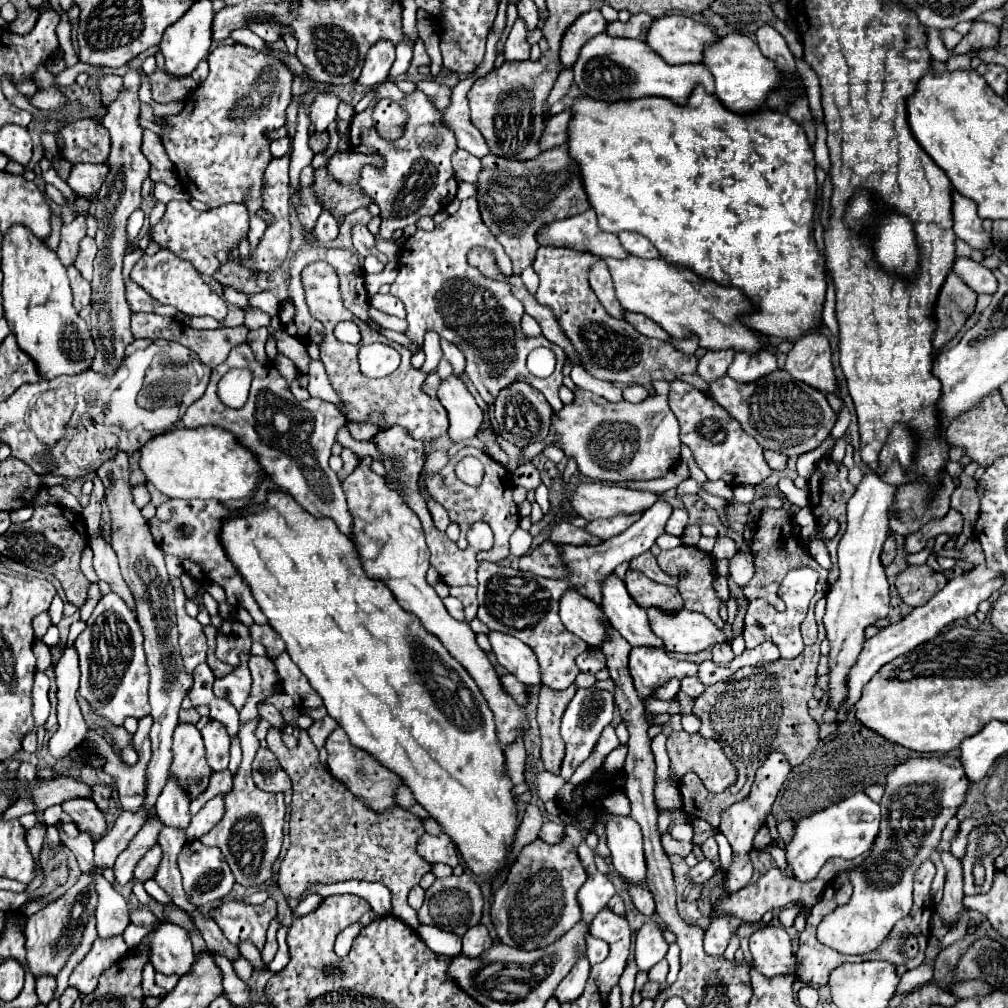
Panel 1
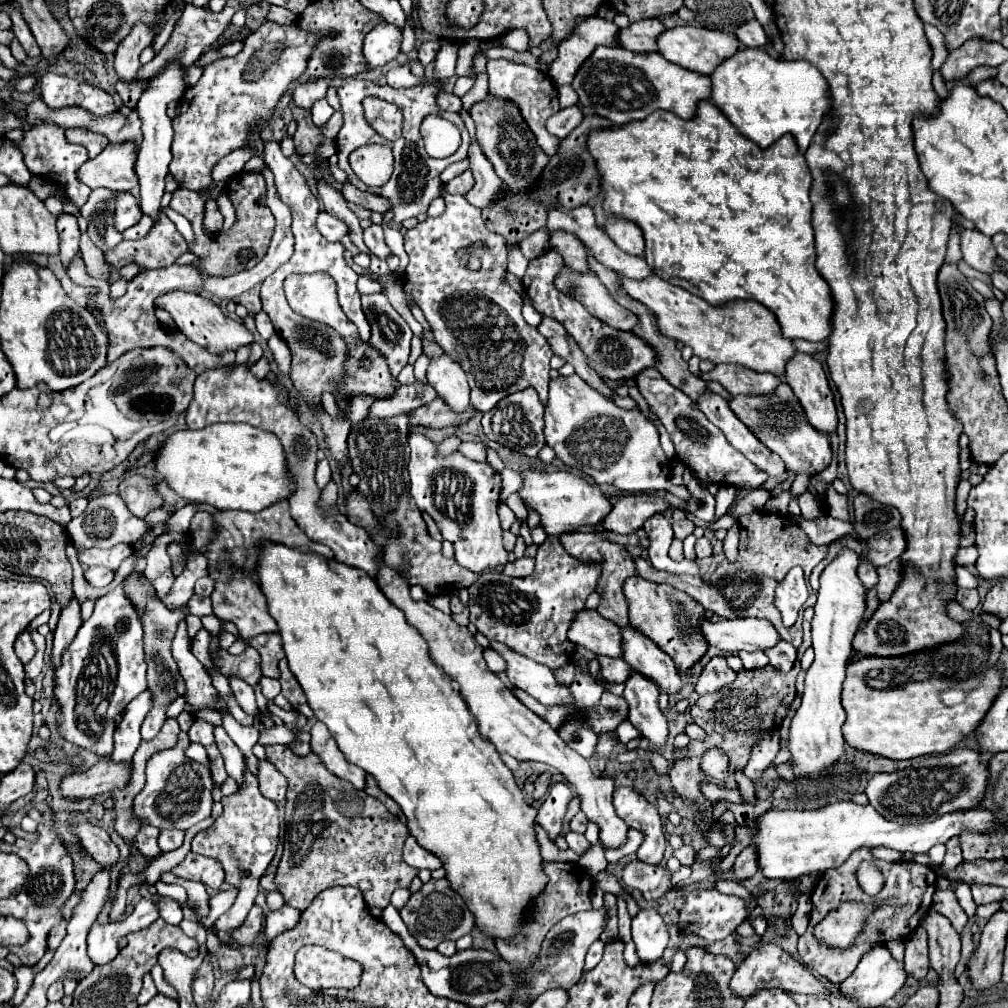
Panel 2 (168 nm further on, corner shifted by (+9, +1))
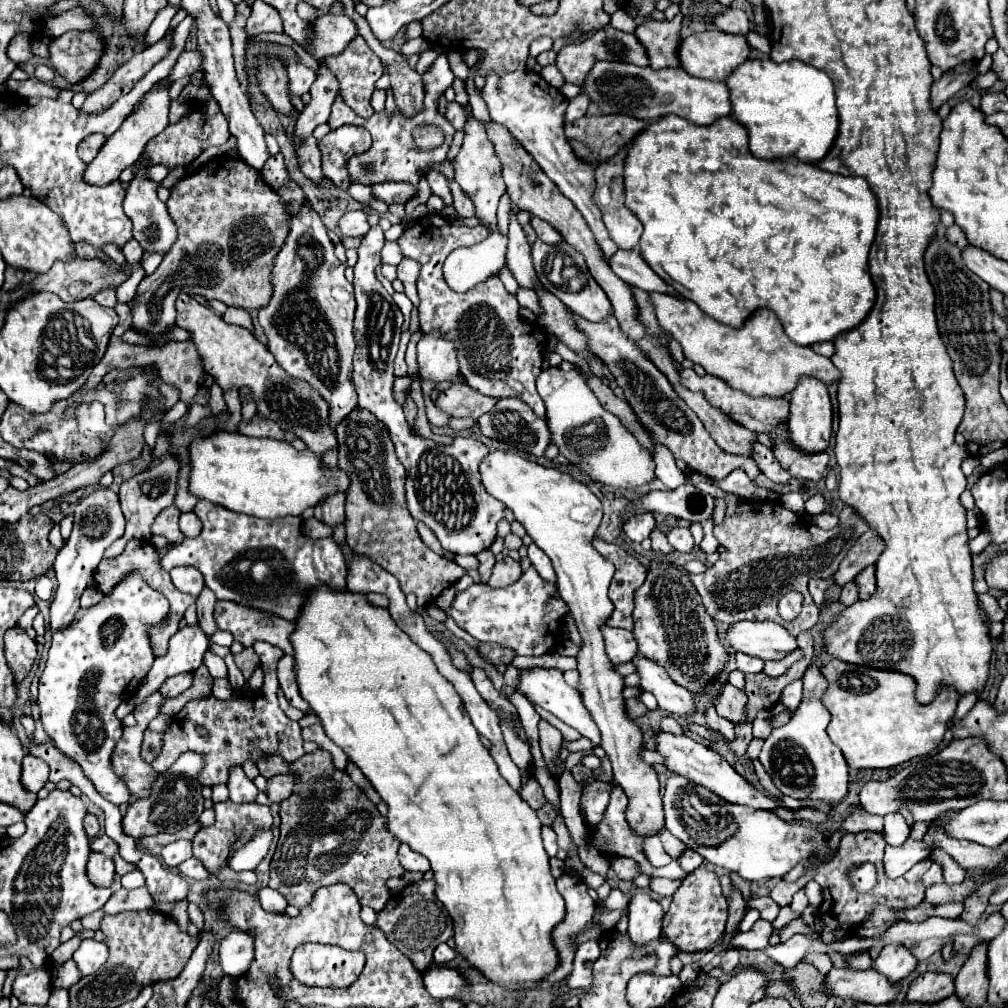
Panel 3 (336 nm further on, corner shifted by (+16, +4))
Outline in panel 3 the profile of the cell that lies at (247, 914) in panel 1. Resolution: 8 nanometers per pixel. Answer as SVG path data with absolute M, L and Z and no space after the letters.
M136 842L120 844L120 856L138 866L146 878L146 888L154 900L184 900L188 896L188 882L170 866L164 866L156 856L148 856L136 848Z

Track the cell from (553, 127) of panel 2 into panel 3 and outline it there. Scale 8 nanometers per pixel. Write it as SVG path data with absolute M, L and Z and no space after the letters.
M578 94L576 98L572 98L568 102L568 108L566 108L566 114L564 114L564 122L572 122L572 120L578 120L586 114L586 108L588 108L588 96L586 94Z

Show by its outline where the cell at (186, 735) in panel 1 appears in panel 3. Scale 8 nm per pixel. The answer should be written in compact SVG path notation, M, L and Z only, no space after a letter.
M196 752L180 754L180 758L172 764L170 770L156 776L148 796L128 804L126 816L122 820L124 832L138 840L142 836L150 836L158 832L176 832L188 824L198 822L198 816L204 810L202 784L198 782L198 774L202 768L204 768L204 754L196 754Z

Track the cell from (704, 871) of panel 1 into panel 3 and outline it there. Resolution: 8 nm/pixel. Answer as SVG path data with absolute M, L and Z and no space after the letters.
M618 856L612 860L612 868L614 868L616 876L620 880L626 880L626 882L632 882L636 876L640 876L640 866L632 858Z

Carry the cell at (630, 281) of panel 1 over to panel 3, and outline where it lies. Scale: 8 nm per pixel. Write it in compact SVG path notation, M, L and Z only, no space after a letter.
M650 292L648 300L654 306L660 328L680 342L684 356L700 364L706 372L724 378L736 390L744 390L752 396L784 396L794 390L802 374L820 378L824 384L838 380L838 370L830 358L788 340L776 314L768 308L758 308L740 328L732 328L704 314L692 300L660 292Z

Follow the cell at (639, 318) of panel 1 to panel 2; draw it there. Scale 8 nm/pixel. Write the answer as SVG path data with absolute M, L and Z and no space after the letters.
M567 265L557 273L555 287L569 297L579 299L579 303L599 321L621 329L631 331L639 321L631 311L623 309L607 291L607 287L593 273L575 273Z

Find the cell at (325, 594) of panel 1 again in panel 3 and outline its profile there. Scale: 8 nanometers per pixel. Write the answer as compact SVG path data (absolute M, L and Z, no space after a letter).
M316 586L308 590L304 606L294 620L294 632L290 634L290 642L294 648L294 670L296 670L296 682L300 688L300 694L310 704L310 708L316 712L316 716L322 722L322 728L326 730L328 738L334 740L354 762L362 774L370 780L370 784L376 788L376 792L382 796L382 800L388 804L388 830L400 840L406 842L414 852L424 854L434 872L436 882L436 898L446 906L454 920L454 940L456 940L456 952L460 952L472 966L476 966L488 980L502 984L508 990L520 990L520 988L532 988L538 980L544 978L544 974L552 972L558 956L552 946L550 932L552 928L564 918L564 898L556 890L554 876L550 874L548 854L542 848L540 838L540 820L536 812L520 798L512 786L502 778L494 758L490 756L490 750L484 748L480 742L478 730L472 726L472 720L468 718L464 704L460 702L460 696L456 694L454 686L436 670L430 654L426 654L408 634L404 634L386 608L372 606L366 598L366 594L356 594L350 590L332 590L330 586Z

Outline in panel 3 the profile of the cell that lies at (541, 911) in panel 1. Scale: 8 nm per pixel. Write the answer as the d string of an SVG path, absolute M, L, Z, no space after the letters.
M562 874L556 880L556 884L558 884L558 892L566 900L566 916L552 930L552 942L554 942L554 948L558 950L560 964L556 966L556 974L552 972L550 976L546 976L546 980L542 980L544 986L552 982L560 982L570 974L572 960L574 960L574 948L570 948L568 938L580 932L580 928L584 928L592 920L594 908L596 908L594 900L588 896L588 886L584 884L580 876L576 878L572 874Z

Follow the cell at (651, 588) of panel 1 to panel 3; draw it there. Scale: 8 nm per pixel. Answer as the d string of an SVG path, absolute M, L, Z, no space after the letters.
M662 562L660 568L656 564L650 566L644 584L634 592L632 618L638 652L660 662L670 678L690 692L700 692L712 682L728 660L726 646L720 642L714 620L706 614L696 588L684 574L676 574Z

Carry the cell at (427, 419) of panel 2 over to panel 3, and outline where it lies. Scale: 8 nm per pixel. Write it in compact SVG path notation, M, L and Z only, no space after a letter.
M452 384L448 390L438 394L434 404L452 418L478 420L482 414L492 410L496 400L472 390L468 384Z

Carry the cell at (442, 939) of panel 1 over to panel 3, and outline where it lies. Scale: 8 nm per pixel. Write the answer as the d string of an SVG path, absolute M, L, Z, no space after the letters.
M440 944L440 946L434 950L434 962L436 962L436 964L446 964L446 962L450 962L454 956L456 956L456 950L452 950L448 944Z

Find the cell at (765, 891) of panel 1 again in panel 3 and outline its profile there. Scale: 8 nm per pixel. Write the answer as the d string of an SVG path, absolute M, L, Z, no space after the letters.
M696 868L686 876L682 886L672 896L670 910L664 914L662 932L678 950L708 950L712 948L724 934L724 924L728 918L728 904L722 894L718 876L708 872L706 868Z

